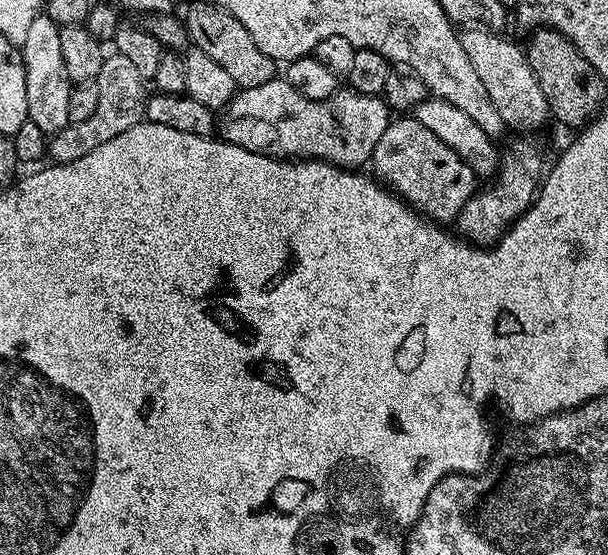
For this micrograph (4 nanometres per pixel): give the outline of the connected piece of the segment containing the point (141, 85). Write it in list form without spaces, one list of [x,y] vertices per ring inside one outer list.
[[[110,53],[95,80],[95,85],[99,88],[99,105],[95,107],[95,113],[88,120],[80,122],[79,128],[66,128],[48,139],[47,154],[54,163],[79,160],[79,156],[95,152],[99,144],[115,140],[119,132],[127,132],[127,128],[139,124],[145,118],[147,82],[139,76],[138,70],[131,64],[131,60],[127,60],[127,56]]]

